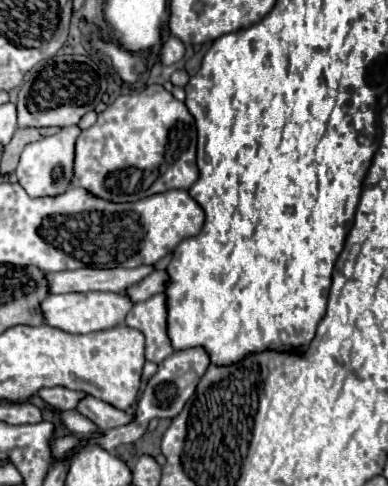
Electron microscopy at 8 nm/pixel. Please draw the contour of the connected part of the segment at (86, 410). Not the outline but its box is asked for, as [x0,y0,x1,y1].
[76,396,132,430]

